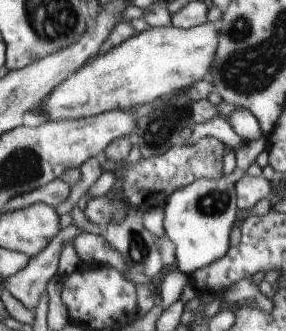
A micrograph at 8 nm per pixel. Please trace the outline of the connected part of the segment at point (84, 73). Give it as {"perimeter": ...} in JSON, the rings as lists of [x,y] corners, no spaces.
{"perimeter":[[[208,22],[188,29],[171,25],[140,32],[71,73],[60,85],[49,91],[38,111],[52,121],[78,120],[100,115],[112,108],[129,108],[139,105],[142,101],[154,103],[160,97],[166,98],[172,93],[188,91],[194,83],[210,77],[210,65],[218,51],[218,30],[217,23]]]}

